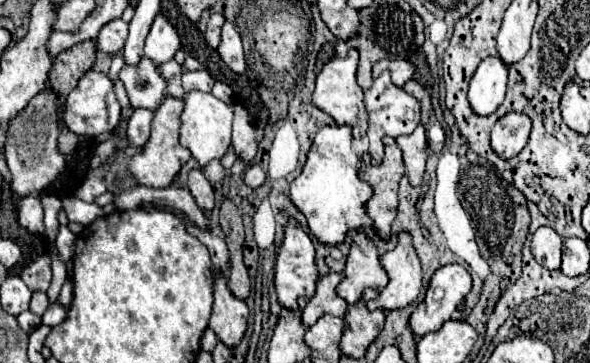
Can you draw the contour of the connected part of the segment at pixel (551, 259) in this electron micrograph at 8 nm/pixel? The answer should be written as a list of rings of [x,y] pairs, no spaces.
[[[541,226],[533,234],[531,252],[541,266],[549,270],[557,270],[561,264],[561,236],[553,228]]]

